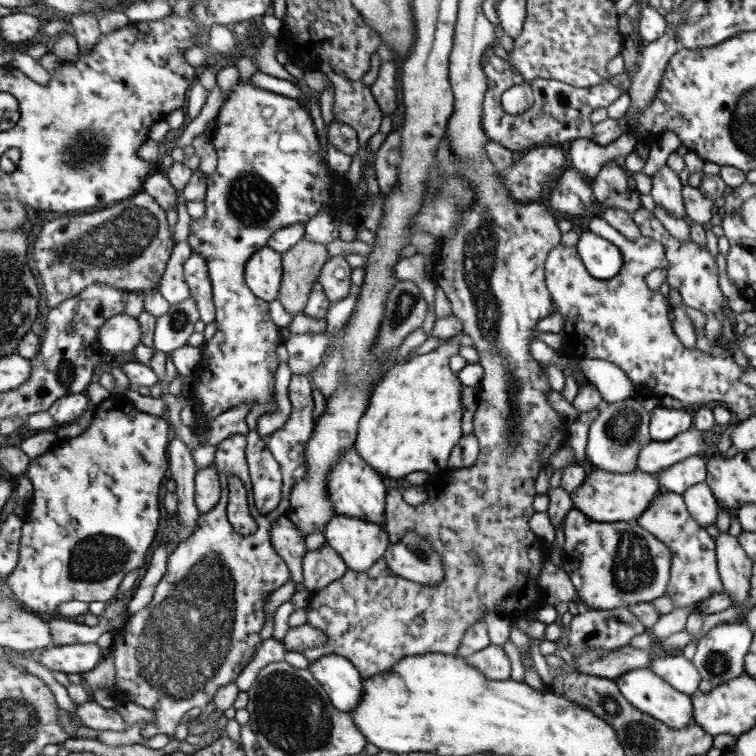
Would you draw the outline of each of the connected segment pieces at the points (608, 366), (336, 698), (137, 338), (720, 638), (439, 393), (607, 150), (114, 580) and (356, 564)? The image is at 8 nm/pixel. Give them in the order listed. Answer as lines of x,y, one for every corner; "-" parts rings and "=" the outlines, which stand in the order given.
586,358
580,359
578,366
578,371
585,376
587,383
596,386
603,400
608,403
640,396
634,382
614,362
=
328,655
310,664
314,676
325,686
334,704
348,714
365,698
365,677
349,658
=
122,314
108,320
99,330
101,345
110,353
135,351
141,363
152,364
156,356
156,347
146,346
142,342
142,322
130,314
=
721,622
713,626
696,643
696,652
692,658
702,680
709,680
714,686
728,682
743,674
746,656
753,639
753,632
745,622
=
465,330
453,339
447,339
445,343
429,353
412,356
410,360
394,365
373,392
371,405
361,422
357,449
385,477
397,479
414,474
414,472
433,474
439,470
450,469
449,460
464,436
462,424
464,424
464,417
468,410
462,403
464,384
460,382
459,374
450,368
452,356
460,354
462,350
464,333
=
635,131
622,134
608,145
599,145
587,138
579,138
570,142
573,165
586,177
595,179
605,162
621,155
628,155
637,143
=
116,394
107,398
95,407
95,416
91,425
83,433
71,439
63,439
46,454
35,457
29,468
29,478
34,484
34,492
32,500
29,502
29,510
25,516
25,526
23,541
21,544
21,561
18,568
9,576
8,584
12,589
12,596
16,597
23,607
40,614
46,618
57,617
56,610
62,602
70,602
70,600
83,600
84,602
107,602
113,600
118,594
120,584
126,580
126,576
130,572
136,572
142,568
142,564
147,564
146,556
150,552
150,548
156,542
158,530
160,530
160,520
162,520
162,500
160,500
160,492
164,486
164,478
171,470
170,458
168,458
168,446
170,446
170,422
155,414
141,411
135,402
126,394
=
338,515
325,532
329,544
358,572
366,572
387,556
392,544
388,526

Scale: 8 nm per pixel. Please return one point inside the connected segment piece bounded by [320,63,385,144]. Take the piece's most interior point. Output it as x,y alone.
356,104

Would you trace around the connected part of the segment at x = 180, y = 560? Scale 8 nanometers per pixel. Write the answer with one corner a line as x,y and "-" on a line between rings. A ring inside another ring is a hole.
295,375
291,384
291,399
294,412
285,422
285,425
275,433
264,436
269,442
272,452
280,461
283,468
284,488
286,496
279,507
270,514
263,512
257,505
255,486
252,474
245,472
246,451
248,450
248,436
245,434
233,434
230,438
219,444
214,464
217,466
223,482
224,493
222,500
216,508
208,514
201,514
200,524
195,535
187,541
181,541
180,545
170,555
169,569
156,591
155,601
148,607
130,617
124,628
116,634
114,644
110,649
110,655
116,659
117,684
116,694
122,698
123,703
136,703
140,706
156,710
158,722
160,722
160,734
174,736
179,724
190,715
199,717
206,714
206,706
214,702
222,688
237,682
238,677
245,672
245,668
251,664
257,649
263,644
260,632
266,624
267,618
264,612
267,598
293,580
293,574
289,563
273,543
273,528
282,517
288,516
291,506
291,496
296,483
304,481
307,475
307,446
315,433
316,400
314,400
314,384
310,382
308,375
-
231,476
237,476
246,483
249,492
252,514
259,524
259,531
252,535
242,535
232,525
229,518
229,498
231,497
228,486

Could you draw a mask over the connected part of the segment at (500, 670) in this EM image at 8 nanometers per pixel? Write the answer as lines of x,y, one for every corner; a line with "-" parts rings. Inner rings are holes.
492,643
488,648
473,654
462,656
471,665
476,665
486,676
496,680
508,680
512,678
512,660
503,646

